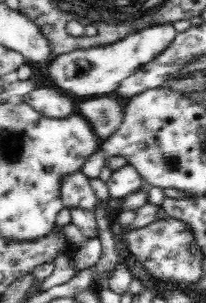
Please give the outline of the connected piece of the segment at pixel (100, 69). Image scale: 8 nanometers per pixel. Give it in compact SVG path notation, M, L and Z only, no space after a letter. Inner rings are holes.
M172 23L154 25L130 33L128 37L104 47L65 53L48 65L49 77L54 87L75 95L113 94L119 85L135 74L135 71L156 59L176 39L177 31Z

